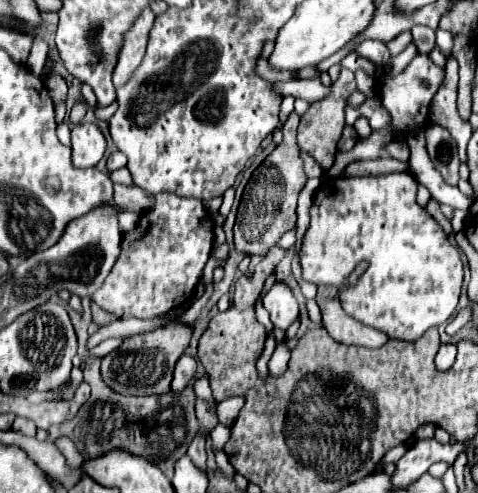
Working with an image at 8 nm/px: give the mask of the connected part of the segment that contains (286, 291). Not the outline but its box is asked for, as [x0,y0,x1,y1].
[264,281,300,329]

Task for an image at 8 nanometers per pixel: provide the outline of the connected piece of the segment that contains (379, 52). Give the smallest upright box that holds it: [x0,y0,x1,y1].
[358,41,390,65]

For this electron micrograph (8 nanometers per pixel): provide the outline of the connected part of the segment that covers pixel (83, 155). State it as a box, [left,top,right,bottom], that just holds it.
[72,123,106,169]

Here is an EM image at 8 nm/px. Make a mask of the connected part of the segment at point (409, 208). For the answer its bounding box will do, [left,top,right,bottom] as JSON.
[300,171,462,341]

